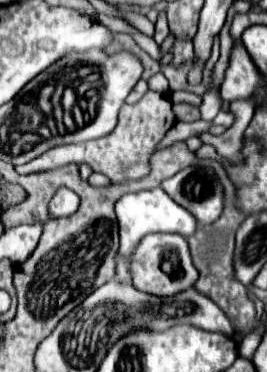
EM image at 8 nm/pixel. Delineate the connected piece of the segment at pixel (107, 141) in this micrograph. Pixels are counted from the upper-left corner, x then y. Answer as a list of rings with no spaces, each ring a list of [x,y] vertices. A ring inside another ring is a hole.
[[[148,91],[138,103],[134,105],[124,105],[120,109],[118,115],[118,125],[114,127],[112,133],[94,139],[94,141],[86,141],[86,143],[72,143],[72,145],[58,145],[48,149],[46,153],[42,153],[40,157],[18,165],[16,171],[22,175],[28,173],[36,173],[36,171],[48,171],[48,169],[56,169],[68,163],[88,163],[94,171],[104,173],[110,177],[112,183],[122,181],[122,179],[140,179],[148,175],[150,169],[150,155],[156,151],[158,141],[168,133],[168,129],[174,125],[174,113],[172,113],[172,103],[156,93],[156,91]]]

